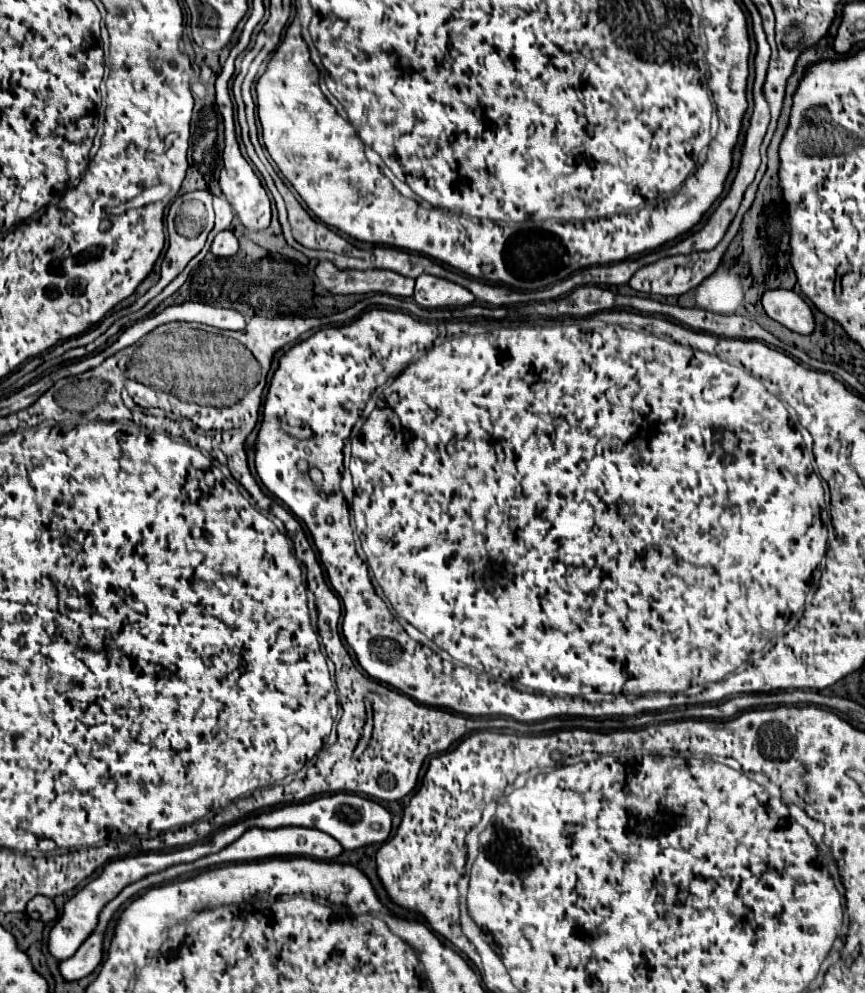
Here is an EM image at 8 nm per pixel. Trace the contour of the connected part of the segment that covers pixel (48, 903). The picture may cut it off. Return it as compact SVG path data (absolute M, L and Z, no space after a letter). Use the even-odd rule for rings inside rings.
M38 895L38 897L34 897L34 899L28 903L26 911L28 911L30 917L34 917L34 919L42 919L42 921L52 921L52 919L58 917L58 911L56 911L54 901L52 901L50 897L46 897L46 895Z

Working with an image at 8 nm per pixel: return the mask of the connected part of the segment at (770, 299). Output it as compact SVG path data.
M770 289L762 295L762 305L768 317L784 327L808 335L814 331L814 315L808 303L788 289Z

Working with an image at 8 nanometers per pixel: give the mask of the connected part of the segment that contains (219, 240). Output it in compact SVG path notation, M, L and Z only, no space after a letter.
M226 229L226 231L220 231L220 233L214 237L210 251L212 251L216 257L232 257L232 255L238 251L238 247L240 247L240 245L238 245L236 235L234 235L230 229Z

